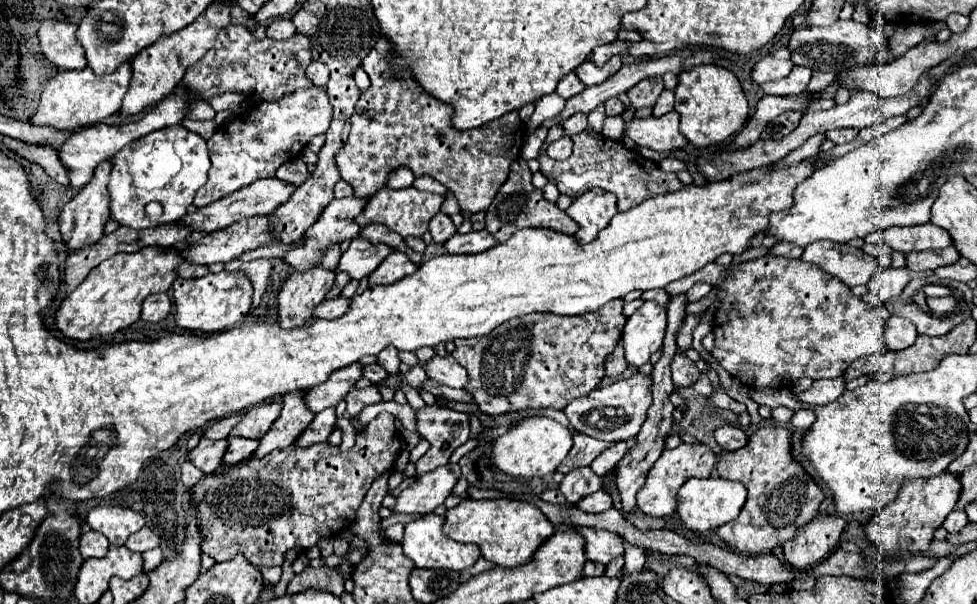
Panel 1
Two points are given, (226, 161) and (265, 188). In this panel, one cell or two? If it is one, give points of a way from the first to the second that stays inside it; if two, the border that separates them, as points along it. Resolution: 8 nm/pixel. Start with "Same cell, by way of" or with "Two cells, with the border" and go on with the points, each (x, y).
Two cells, with the border (193, 207), (207, 207), (214, 201), (219, 201), (222, 197), (235, 193), (238, 189), (252, 185), (252, 183), (260, 179), (275, 176)

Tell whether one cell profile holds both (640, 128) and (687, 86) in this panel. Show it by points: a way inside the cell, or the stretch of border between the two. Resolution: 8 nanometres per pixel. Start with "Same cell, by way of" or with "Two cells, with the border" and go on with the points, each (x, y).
Two cells, with the border (674, 110), (676, 110), (679, 115), (679, 130), (684, 134), (684, 137), (686, 137), (689, 143)

